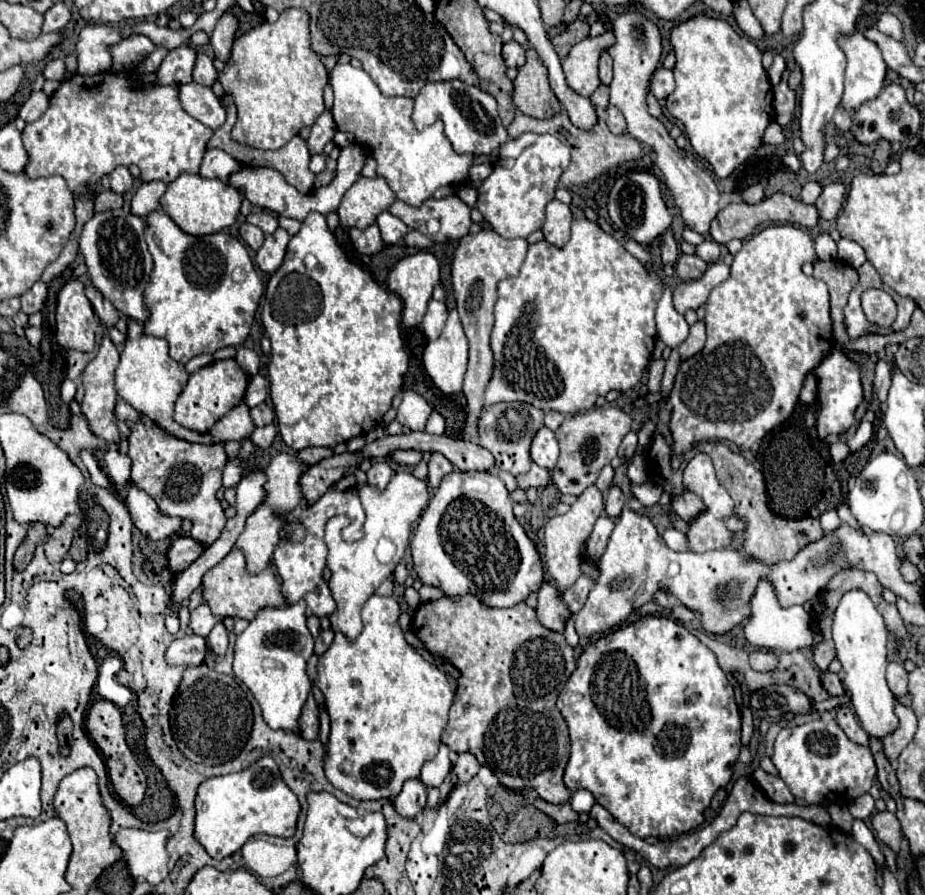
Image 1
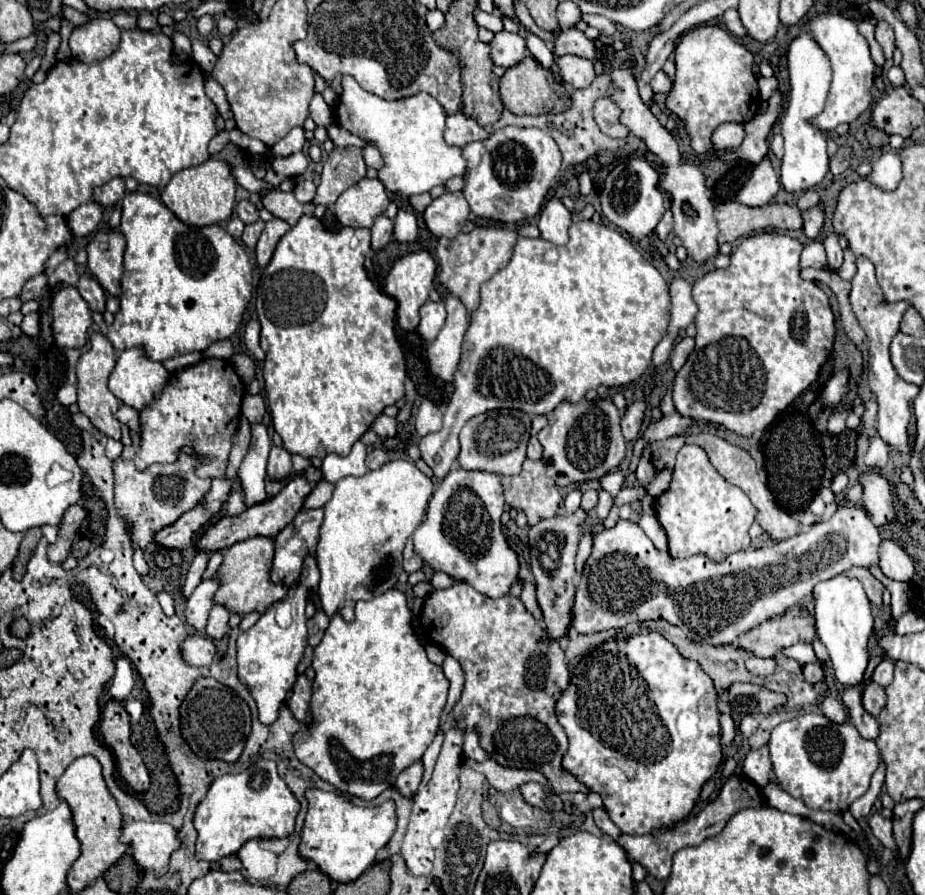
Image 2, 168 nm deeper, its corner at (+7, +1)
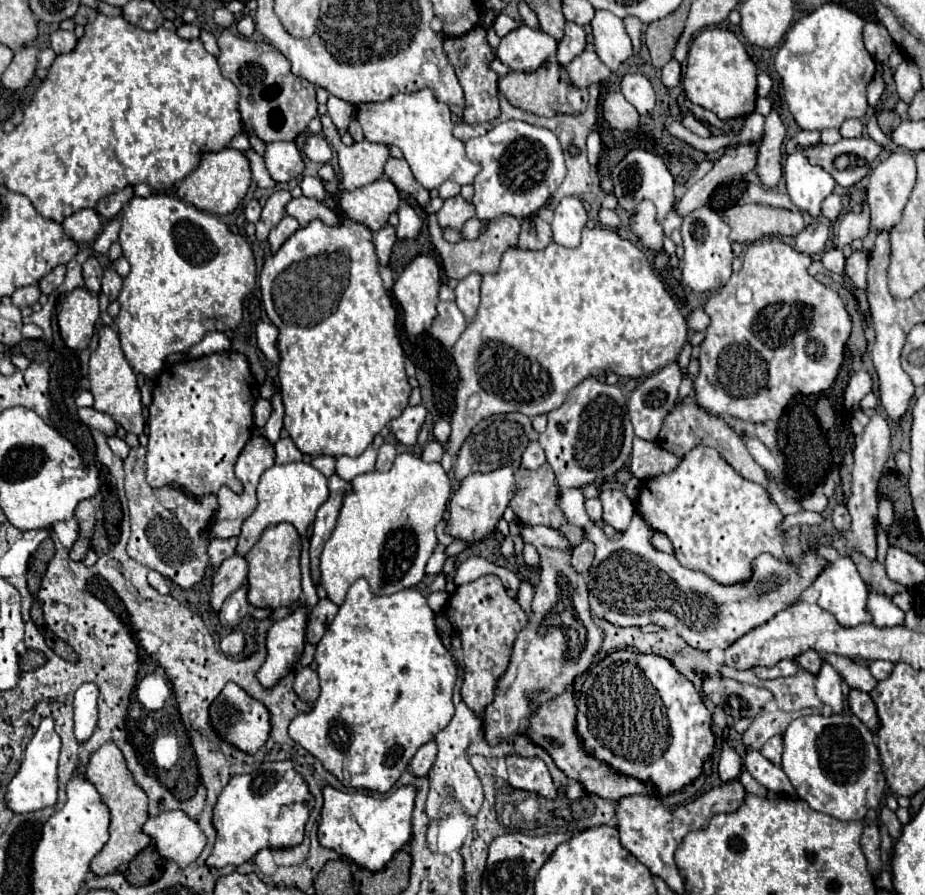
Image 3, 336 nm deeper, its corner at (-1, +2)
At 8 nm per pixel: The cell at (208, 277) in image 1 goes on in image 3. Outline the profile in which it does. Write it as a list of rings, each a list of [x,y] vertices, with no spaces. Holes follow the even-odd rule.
[[[152,193],[144,199],[134,197],[122,209],[120,245],[132,269],[128,277],[124,277],[124,287],[118,295],[120,313],[116,325],[122,351],[136,373],[154,379],[162,371],[168,355],[186,351],[210,331],[232,331],[242,321],[244,299],[256,283],[252,249],[242,235],[230,233],[230,229],[212,213],[200,211],[186,201],[164,193]]]

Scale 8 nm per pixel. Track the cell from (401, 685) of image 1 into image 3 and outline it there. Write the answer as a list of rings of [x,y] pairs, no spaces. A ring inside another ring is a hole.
[[[366,579],[354,581],[348,589],[346,601],[340,605],[328,631],[316,645],[314,661],[318,663],[320,697],[308,713],[300,713],[292,719],[288,733],[290,737],[310,751],[322,765],[342,781],[344,755],[360,753],[366,759],[368,771],[356,775],[350,787],[370,789],[386,793],[398,781],[408,767],[414,753],[444,729],[452,715],[452,689],[456,683],[458,669],[452,653],[444,647],[434,611],[428,607],[426,597],[416,589],[404,589],[394,595],[374,595]]]

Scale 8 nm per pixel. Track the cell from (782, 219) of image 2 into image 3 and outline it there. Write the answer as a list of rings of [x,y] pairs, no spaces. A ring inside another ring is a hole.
[[[758,203],[730,207],[724,213],[724,219],[728,219],[732,229],[730,239],[738,243],[752,243],[766,235],[796,237],[806,227],[800,211],[776,209]]]

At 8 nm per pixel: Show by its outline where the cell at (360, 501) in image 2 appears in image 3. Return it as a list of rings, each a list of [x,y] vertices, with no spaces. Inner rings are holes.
[[[400,453],[390,471],[370,471],[358,475],[352,481],[354,491],[346,495],[340,509],[338,525],[324,545],[320,555],[320,583],[324,585],[328,599],[336,605],[344,603],[348,587],[364,577],[376,595],[390,595],[400,589],[416,587],[426,577],[426,563],[438,545],[436,525],[448,511],[450,501],[450,479],[440,463],[426,463],[410,453]]]

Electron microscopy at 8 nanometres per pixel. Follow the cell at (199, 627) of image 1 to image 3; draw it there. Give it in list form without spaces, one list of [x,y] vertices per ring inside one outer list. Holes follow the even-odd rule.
[[[242,555],[228,557],[216,571],[212,581],[212,607],[218,611],[226,597],[230,597],[238,587],[242,587],[248,579],[248,563]]]

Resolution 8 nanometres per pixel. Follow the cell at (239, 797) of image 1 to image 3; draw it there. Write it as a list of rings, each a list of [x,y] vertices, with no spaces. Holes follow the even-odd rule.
[[[292,761],[264,763],[262,771],[232,777],[214,807],[214,827],[218,837],[206,863],[218,869],[224,865],[238,867],[262,849],[288,849],[300,845],[312,809],[314,797]]]

